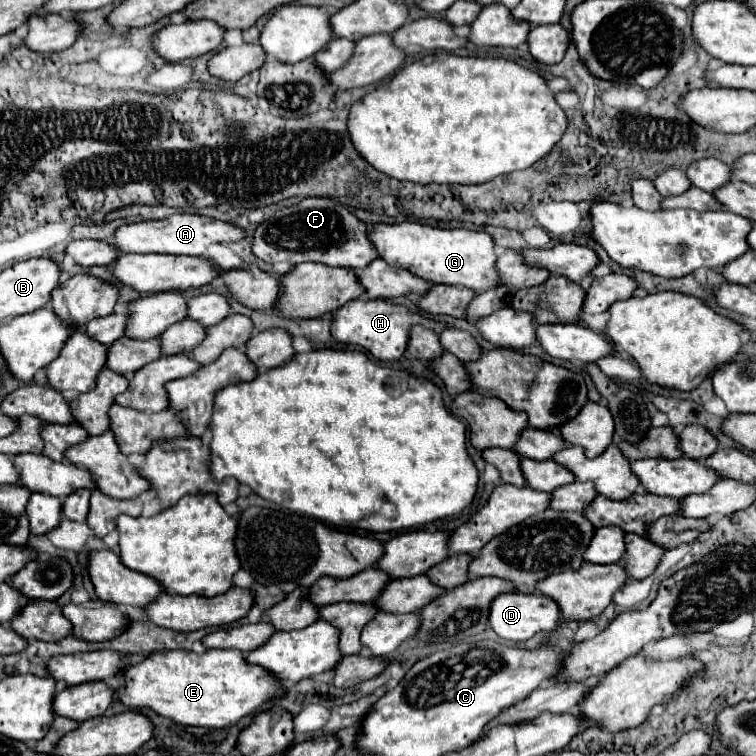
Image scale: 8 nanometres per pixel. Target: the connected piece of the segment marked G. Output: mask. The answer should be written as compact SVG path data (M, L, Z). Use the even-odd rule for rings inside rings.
M415 221L405 223L379 223L371 229L371 241L379 251L381 259L395 267L413 271L415 275L435 285L457 285L473 291L487 291L501 287L497 283L497 249L495 241L487 231L473 231L463 227L433 227Z

